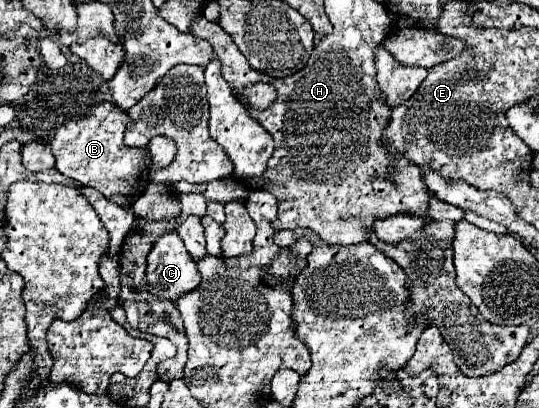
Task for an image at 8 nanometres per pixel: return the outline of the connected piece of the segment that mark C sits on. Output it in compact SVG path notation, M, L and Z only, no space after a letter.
M170 230L160 238L156 238L148 254L146 276L150 292L160 298L168 298L172 302L180 294L190 292L200 284L196 262L194 258L190 258L176 230Z

